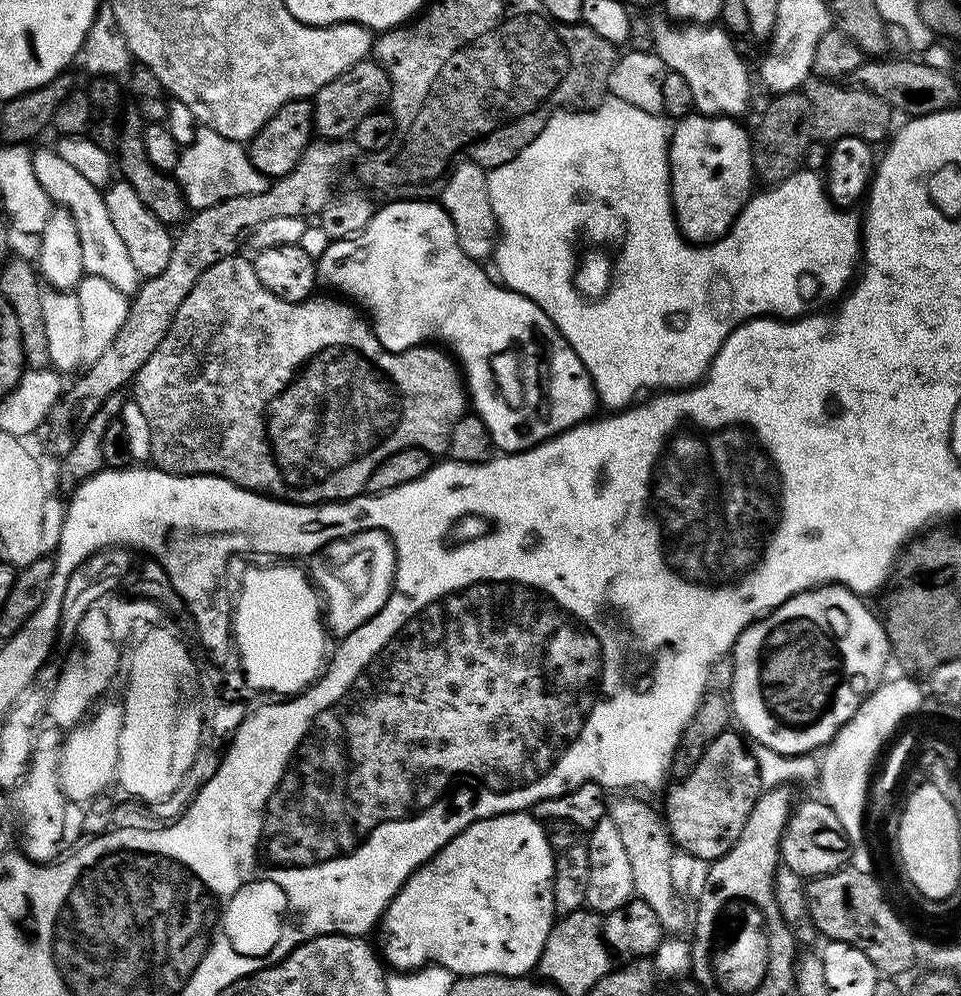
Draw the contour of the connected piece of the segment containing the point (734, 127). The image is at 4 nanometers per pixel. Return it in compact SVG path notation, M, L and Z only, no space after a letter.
M689 114L671 129L668 167L672 207L689 242L712 242L725 235L753 191L754 147L740 123L727 116Z

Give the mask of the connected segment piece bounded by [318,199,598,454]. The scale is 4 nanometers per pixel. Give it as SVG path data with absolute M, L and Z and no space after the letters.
M393 199L385 208L377 207L368 217L368 225L363 232L356 233L351 238L332 240L327 250L318 259L318 276L332 288L345 292L347 299L352 302L361 300L368 307L367 319L372 326L372 333L378 338L380 345L387 352L405 352L408 348L423 345L431 336L440 335L442 339L456 344L455 355L460 355L459 363L462 365L463 375L466 377L466 388L470 393L470 404L474 407L475 415L488 427L492 435L492 443L501 453L515 454L531 448L543 441L549 434L559 434L569 428L575 428L577 424L587 421L595 408L598 408L598 393L592 383L592 377L588 375L583 362L578 354L568 345L568 341L561 336L556 329L556 324L543 312L535 302L520 292L513 292L507 286L501 286L490 282L483 267L477 261L472 260L460 249L460 243L454 230L454 222L448 217L448 211L439 203L434 204L431 199Z

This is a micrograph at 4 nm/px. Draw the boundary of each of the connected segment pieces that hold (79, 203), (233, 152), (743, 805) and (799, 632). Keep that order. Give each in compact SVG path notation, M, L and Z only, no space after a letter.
M53 155L49 164L35 165L36 177L44 188L49 201L56 200L61 209L67 210L74 218L78 238L82 246L82 262L84 271L89 276L100 276L125 294L135 293L138 277L134 262L130 262L130 254L126 246L122 246L122 238L118 238L118 230L114 230L114 222L110 222L110 214L106 210L104 192L97 185L89 182L74 166Z
M207 126L197 127L192 140L183 145L174 175L184 194L185 205L192 210L209 208L230 196L259 192L266 184L265 175L252 164L249 149L241 141L227 140Z
M732 730L715 736L695 764L696 769L681 784L667 789L668 801L662 812L673 845L696 856L700 862L711 862L734 846L762 787L758 766L745 737L735 736Z
M843 586L809 588L742 630L730 653L734 666L730 703L735 723L744 727L743 735L749 741L784 756L815 753L831 743L840 728L854 718L859 704L879 687L888 660L890 664L888 635L881 617L860 600Z

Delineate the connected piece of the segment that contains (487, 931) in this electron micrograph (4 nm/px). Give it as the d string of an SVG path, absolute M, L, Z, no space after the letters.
M525 810L522 812L507 812L506 814L502 814L501 816L491 816L490 818L482 818L478 822L474 822L470 826L466 826L465 828L458 833L457 836L454 837L450 842L446 842L446 846L441 848L439 852L435 852L432 855L432 858L426 861L423 866L420 868L416 868L410 874L410 878L405 882L404 885L398 890L398 894L391 900L388 904L388 909L384 912L382 917L382 929L384 928L384 952L382 948L382 956L385 961L389 965L393 964L393 969L396 970L415 970L418 968L422 968L425 966L436 965L446 970L450 970L457 977L462 976L474 976L474 975L490 975L492 973L496 973L502 976L522 976L532 971L539 965L540 955L542 954L542 950L546 946L546 938L550 934L550 930L552 929L552 925L554 923L554 905L552 903L552 879L554 878L554 866L556 865L556 856L553 853L552 847L550 846L550 842L548 841L548 833L546 831L545 825L541 823L541 821L537 820L535 816L532 815L531 811Z

